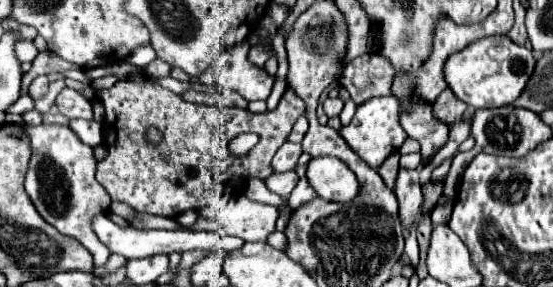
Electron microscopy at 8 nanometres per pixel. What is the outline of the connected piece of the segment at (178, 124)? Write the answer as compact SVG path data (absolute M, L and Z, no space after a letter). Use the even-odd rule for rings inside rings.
M139 75L133 81L117 81L111 89L97 93L97 97L99 101L103 101L103 107L105 107L103 133L105 133L105 147L107 147L107 157L97 163L99 183L107 189L113 201L127 203L139 213L161 215L169 219L177 219L177 215L181 215L187 209L197 209L197 211L203 209L207 205L207 195L213 191L227 197L239 197L241 193L245 193L247 181L251 177L267 179L269 175L273 175L271 159L275 151L287 141L297 117L305 111L303 99L295 95L295 91L291 89L283 93L275 109L263 111L263 113L251 113L249 109L241 109L241 107L187 103L179 95L153 83L153 79L147 75ZM149 127L155 127L161 133L159 143L151 143L147 139ZM243 131L257 133L261 141L251 151L251 155L235 159L229 155L227 145L235 135Z

